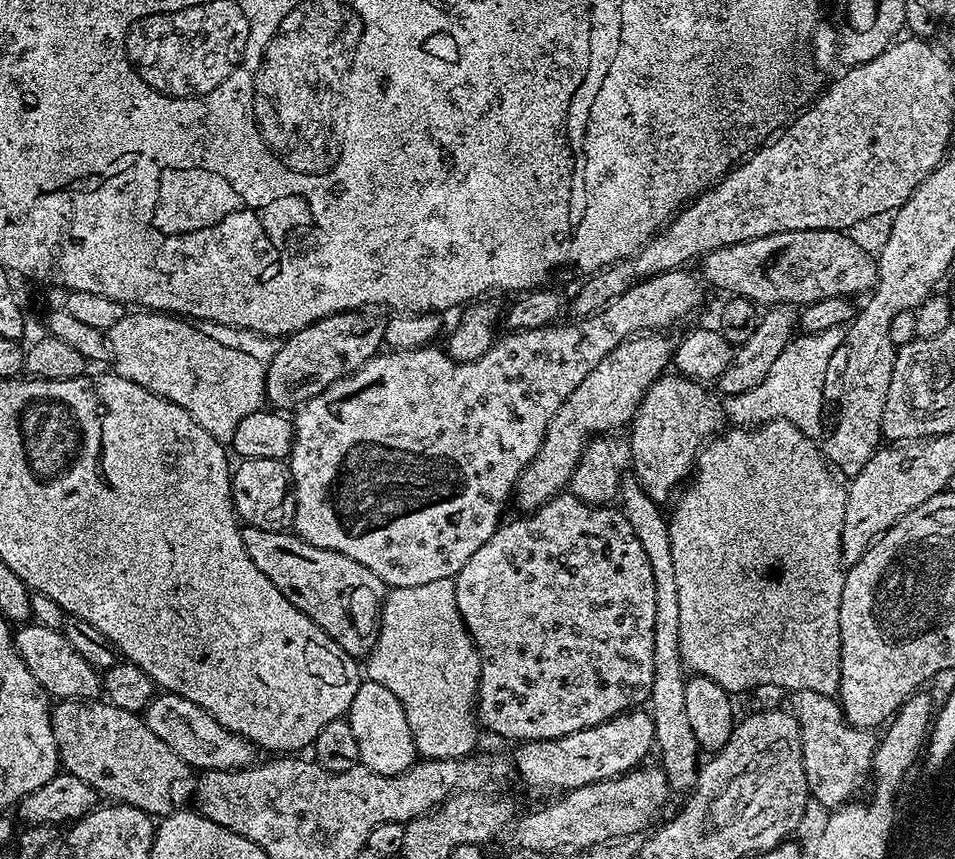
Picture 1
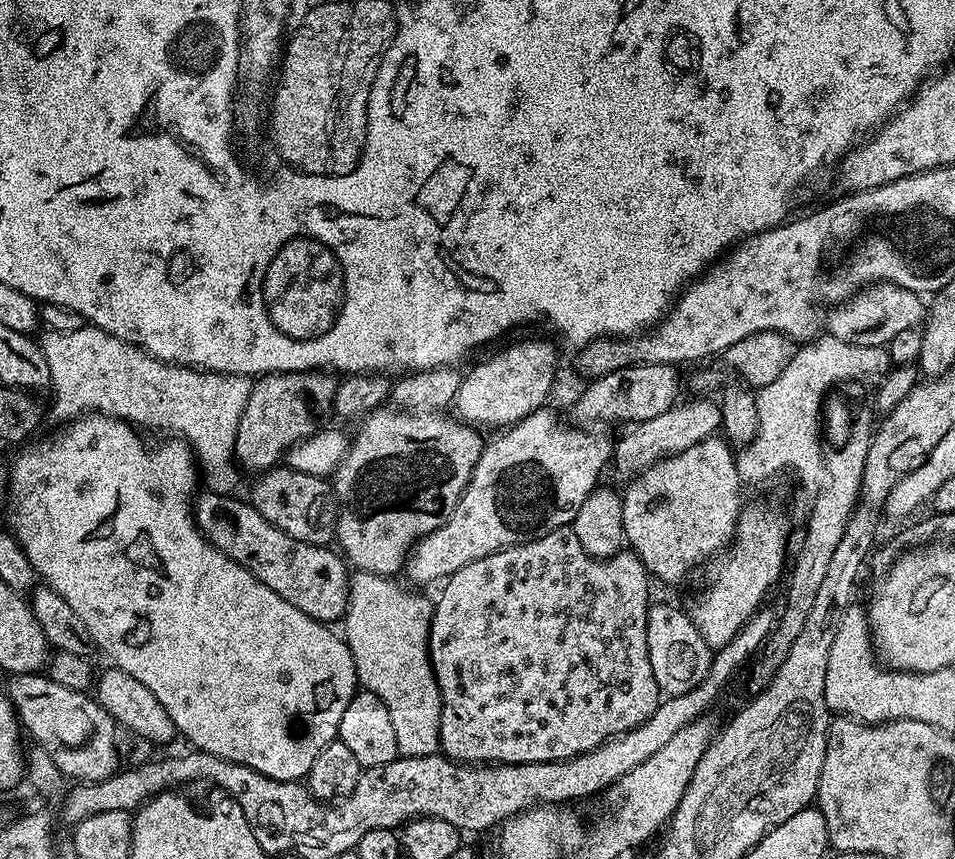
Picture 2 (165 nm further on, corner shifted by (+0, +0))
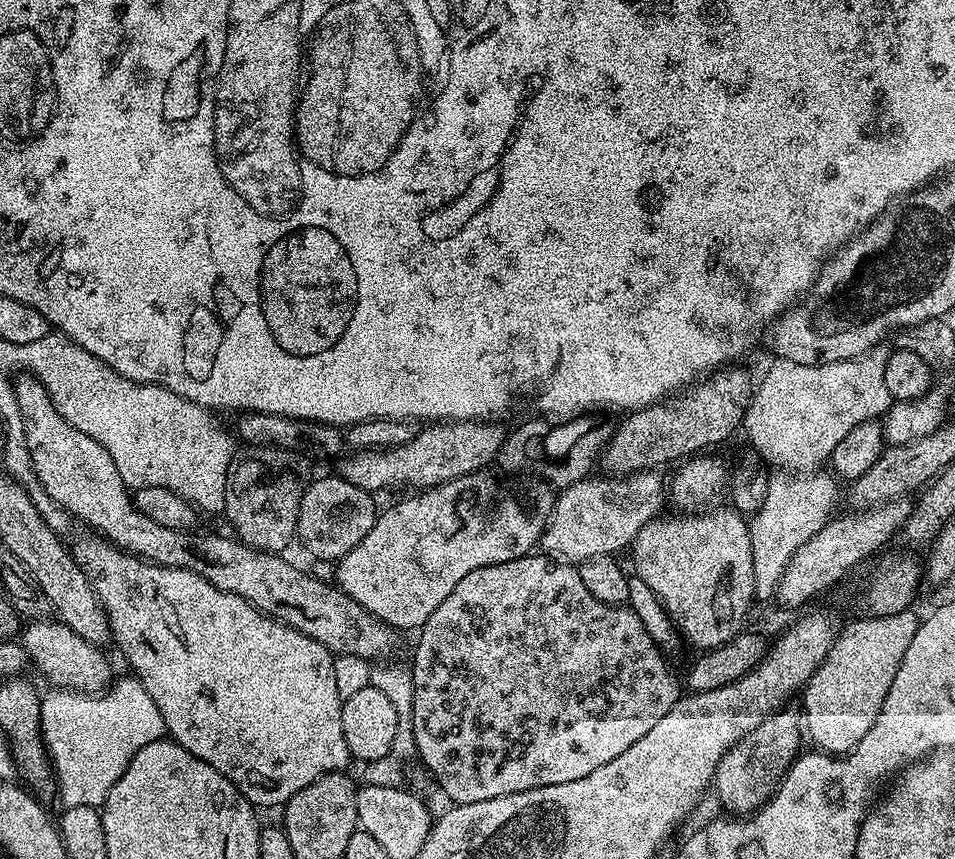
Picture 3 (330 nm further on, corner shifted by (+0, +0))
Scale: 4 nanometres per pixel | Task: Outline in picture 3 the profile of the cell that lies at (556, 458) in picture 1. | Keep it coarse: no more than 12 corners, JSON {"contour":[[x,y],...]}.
{"contour":[[474,472],[408,494],[336,564],[393,630],[474,570],[529,555],[547,483]]}

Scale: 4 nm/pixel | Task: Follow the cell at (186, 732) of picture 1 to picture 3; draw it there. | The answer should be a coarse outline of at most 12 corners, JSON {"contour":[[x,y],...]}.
{"contour":[[55,618],[25,623],[33,669],[53,689],[99,694],[113,679],[97,645]]}

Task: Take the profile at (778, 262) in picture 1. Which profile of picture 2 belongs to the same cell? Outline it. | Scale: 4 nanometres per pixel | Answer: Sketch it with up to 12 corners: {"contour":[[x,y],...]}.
{"contour":[[870,284],[827,313],[831,339],[882,348],[926,319],[921,293]]}

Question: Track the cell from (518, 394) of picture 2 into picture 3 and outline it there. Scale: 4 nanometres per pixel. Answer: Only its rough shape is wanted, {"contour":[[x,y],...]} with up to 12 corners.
{"contour":[[483,420],[432,422],[405,444],[356,450],[346,482],[436,488],[487,469],[506,432]]}

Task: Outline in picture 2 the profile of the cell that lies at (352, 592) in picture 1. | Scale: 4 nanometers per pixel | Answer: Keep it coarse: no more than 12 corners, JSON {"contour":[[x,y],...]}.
{"contour":[[197,495],[201,534],[321,622],[348,611],[350,568],[247,499]]}

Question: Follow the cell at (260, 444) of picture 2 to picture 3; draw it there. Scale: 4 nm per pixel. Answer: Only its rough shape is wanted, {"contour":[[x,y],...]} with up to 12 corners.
{"contour":[[257,444],[230,462],[223,515],[240,543],[297,539],[309,461]]}

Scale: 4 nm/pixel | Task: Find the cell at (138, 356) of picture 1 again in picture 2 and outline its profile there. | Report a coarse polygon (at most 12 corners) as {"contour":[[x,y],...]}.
{"contour":[[101,328],[45,331],[52,408],[161,428],[209,492],[242,475],[249,377]]}

